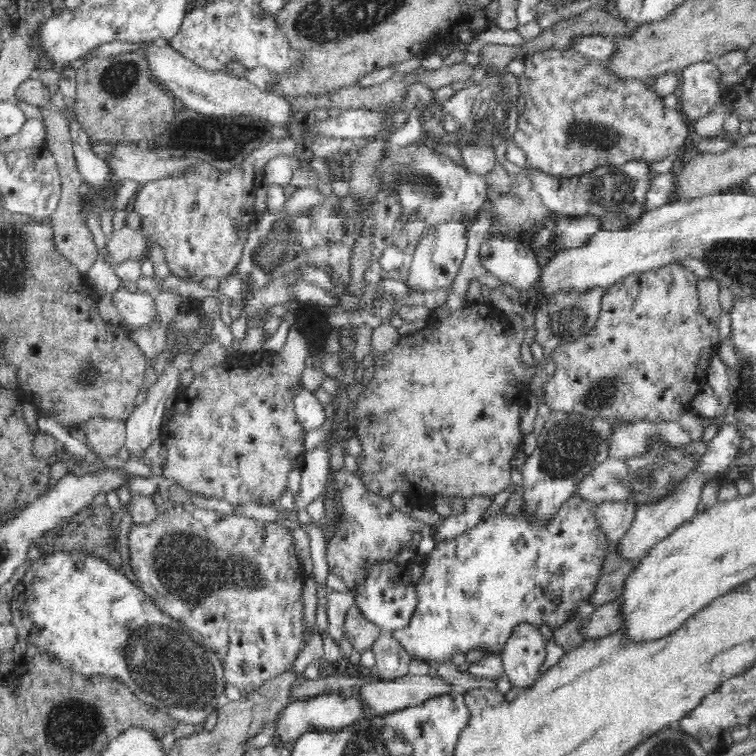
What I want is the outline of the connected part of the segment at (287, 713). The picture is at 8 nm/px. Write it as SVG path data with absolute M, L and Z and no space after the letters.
M341 694L319 695L306 700L290 701L282 716L276 720L276 742L293 743L300 736L312 732L340 731L370 717L371 709L361 698L346 698Z

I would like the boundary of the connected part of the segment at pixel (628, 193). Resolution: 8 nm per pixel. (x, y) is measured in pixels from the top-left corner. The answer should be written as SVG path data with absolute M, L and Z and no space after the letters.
M628 163L624 164L623 167L619 168L598 168L594 172L590 172L590 174L580 176L575 179L556 179L552 178L551 176L546 176L542 174L540 171L536 171L532 169L532 172L529 173L529 179L531 182L531 188L540 194L540 198L542 198L542 202L547 208L551 211L551 214L556 214L557 216L564 216L564 217L574 217L574 216L584 216L584 214L592 213L595 216L598 216L603 220L603 224L605 224L604 230L624 230L630 228L631 224L634 224L634 221L638 220L642 213L644 213L643 206L643 194L645 193L645 188L647 187L648 181L653 177L652 173L650 173L650 169L645 163Z

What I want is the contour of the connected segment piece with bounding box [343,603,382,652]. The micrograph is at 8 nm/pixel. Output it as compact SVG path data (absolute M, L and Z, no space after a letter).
M354 603L346 612L344 638L348 638L353 648L362 652L370 649L374 639L382 632L380 625L372 622L366 613L361 614L360 605Z

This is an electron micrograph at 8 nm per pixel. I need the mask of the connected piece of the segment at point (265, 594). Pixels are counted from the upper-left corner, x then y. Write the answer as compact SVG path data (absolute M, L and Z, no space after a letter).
M189 501L177 507L169 507L165 516L159 516L151 523L131 524L128 534L128 549L130 550L130 566L141 589L153 600L156 608L159 608L166 616L173 618L185 628L200 634L205 646L212 650L220 659L223 675L227 684L236 686L243 695L256 691L262 684L283 675L288 670L293 670L294 661L302 650L306 648L307 640L304 639L305 615L302 603L302 588L304 588L305 575L302 565L294 549L292 531L279 524L260 522L250 518L231 514L221 515L214 511L202 510Z

